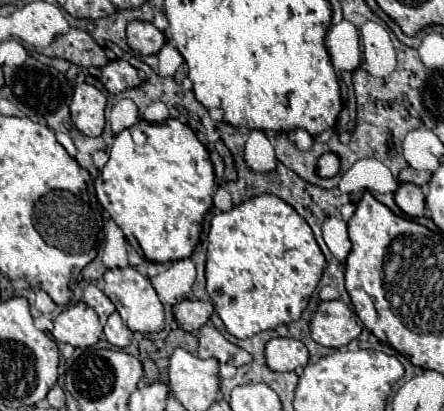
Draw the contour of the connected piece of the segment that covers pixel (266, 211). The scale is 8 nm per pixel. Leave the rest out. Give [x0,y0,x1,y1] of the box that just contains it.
[206,194,326,338]

